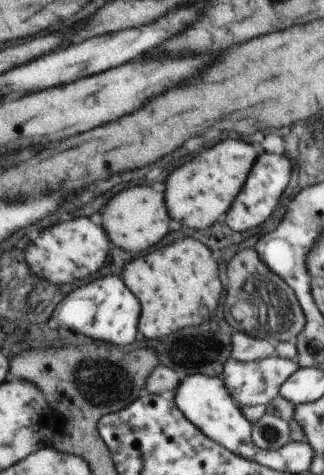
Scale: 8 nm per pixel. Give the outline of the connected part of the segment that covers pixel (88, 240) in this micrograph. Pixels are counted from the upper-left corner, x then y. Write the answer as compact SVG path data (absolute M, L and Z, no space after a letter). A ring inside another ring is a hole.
M77 217L71 221L59 223L47 229L41 237L37 237L27 249L27 261L37 275L47 277L51 283L63 285L97 273L107 263L109 249L111 249L111 241L105 229L87 217Z

